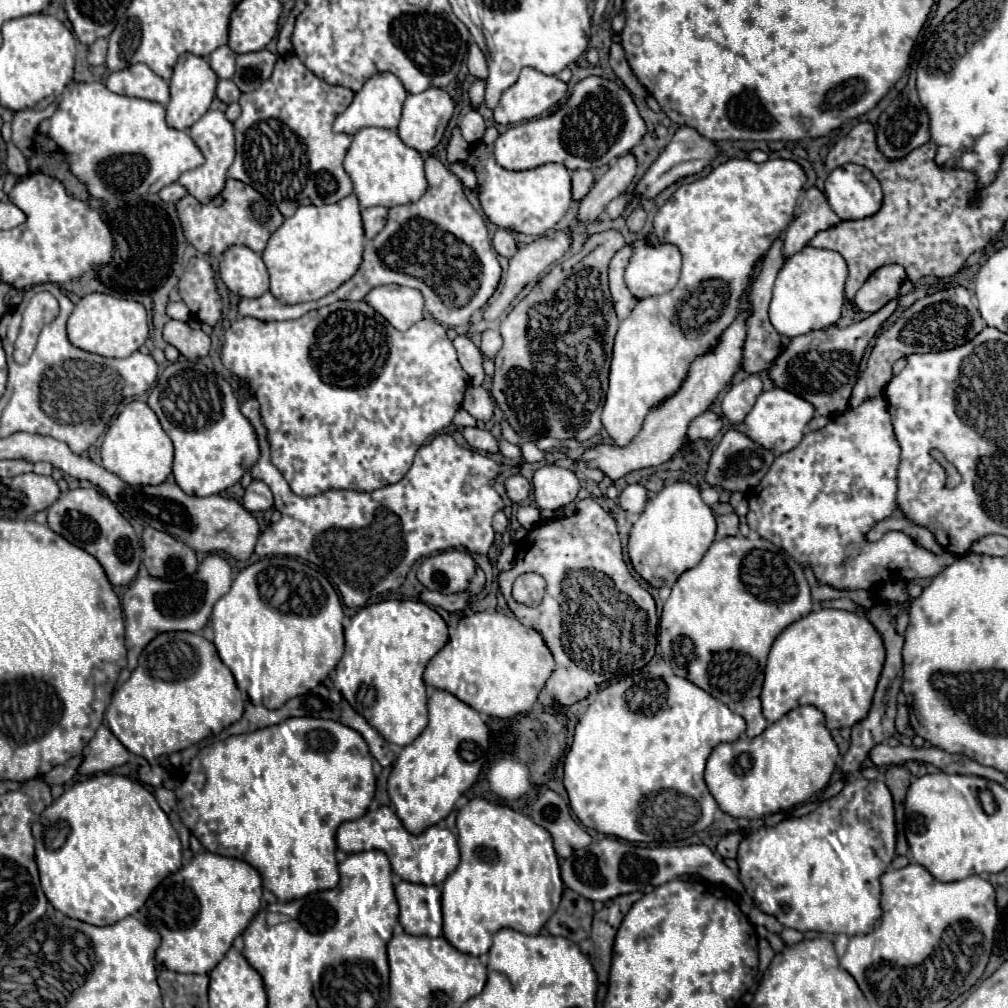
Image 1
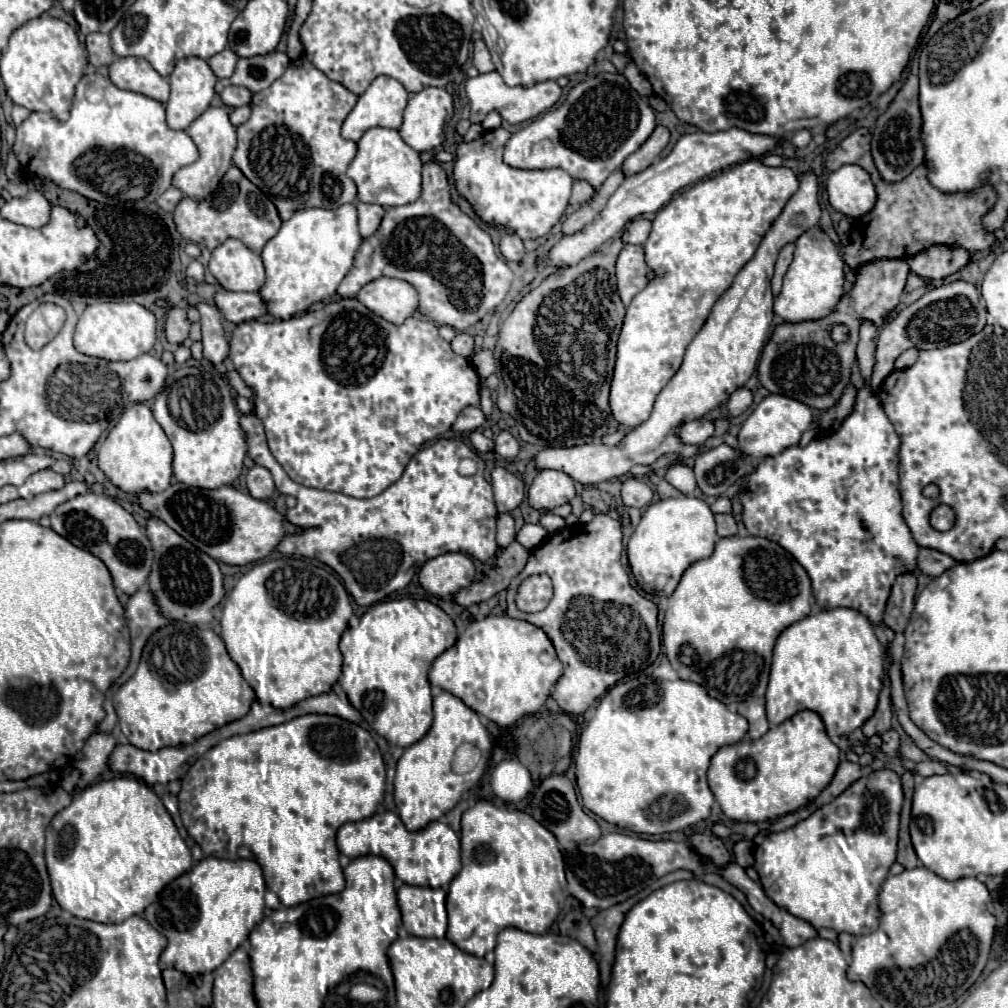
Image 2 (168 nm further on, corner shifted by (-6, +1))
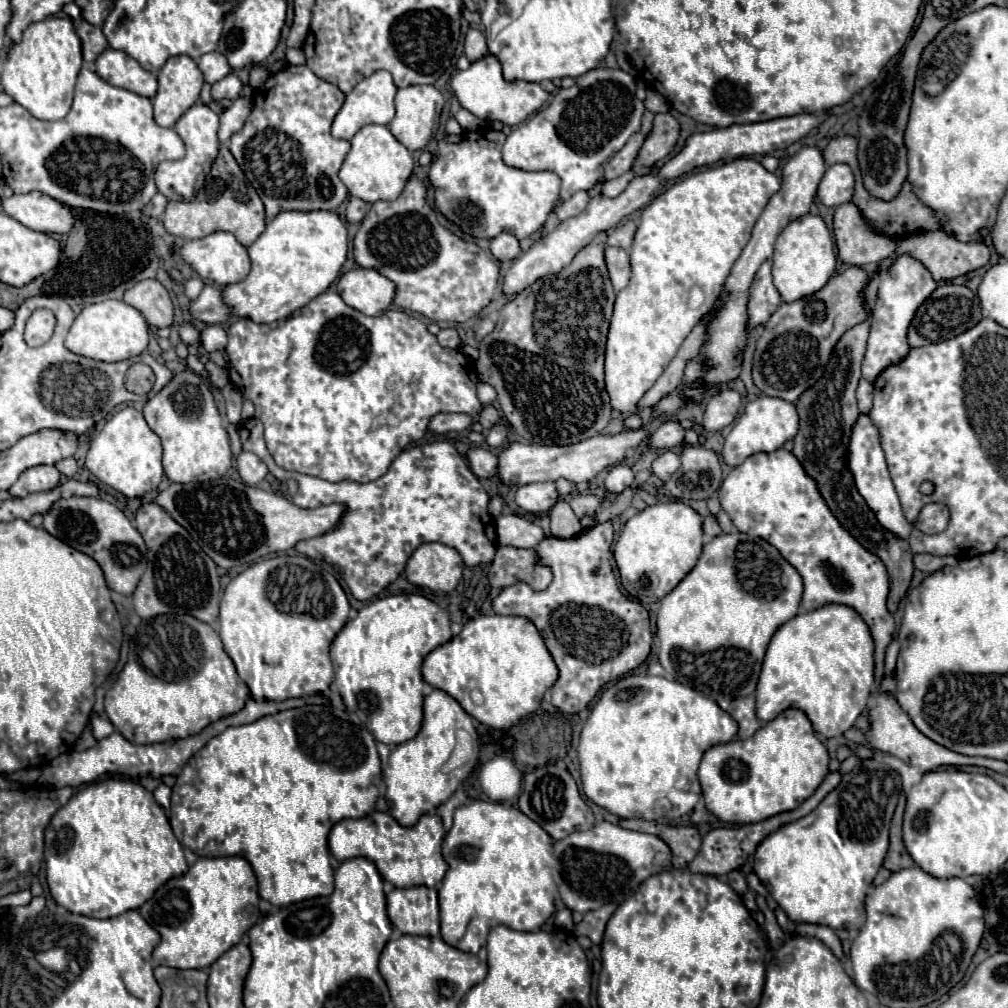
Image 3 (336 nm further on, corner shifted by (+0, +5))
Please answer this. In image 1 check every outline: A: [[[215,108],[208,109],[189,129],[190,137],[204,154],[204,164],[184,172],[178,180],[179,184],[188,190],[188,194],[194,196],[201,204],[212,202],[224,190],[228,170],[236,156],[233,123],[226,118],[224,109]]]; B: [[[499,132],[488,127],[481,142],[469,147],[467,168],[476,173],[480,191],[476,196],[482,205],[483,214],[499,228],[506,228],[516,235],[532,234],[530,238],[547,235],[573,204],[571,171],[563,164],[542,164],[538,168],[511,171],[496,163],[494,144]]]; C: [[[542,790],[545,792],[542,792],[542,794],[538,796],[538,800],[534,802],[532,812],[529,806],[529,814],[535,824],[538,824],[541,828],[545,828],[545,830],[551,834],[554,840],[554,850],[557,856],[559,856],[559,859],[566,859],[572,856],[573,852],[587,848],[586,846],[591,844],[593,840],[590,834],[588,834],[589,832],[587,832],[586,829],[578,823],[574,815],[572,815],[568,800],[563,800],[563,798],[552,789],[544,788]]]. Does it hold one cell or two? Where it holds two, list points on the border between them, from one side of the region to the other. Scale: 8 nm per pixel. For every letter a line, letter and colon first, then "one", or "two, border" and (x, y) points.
A: one
B: one
C: one

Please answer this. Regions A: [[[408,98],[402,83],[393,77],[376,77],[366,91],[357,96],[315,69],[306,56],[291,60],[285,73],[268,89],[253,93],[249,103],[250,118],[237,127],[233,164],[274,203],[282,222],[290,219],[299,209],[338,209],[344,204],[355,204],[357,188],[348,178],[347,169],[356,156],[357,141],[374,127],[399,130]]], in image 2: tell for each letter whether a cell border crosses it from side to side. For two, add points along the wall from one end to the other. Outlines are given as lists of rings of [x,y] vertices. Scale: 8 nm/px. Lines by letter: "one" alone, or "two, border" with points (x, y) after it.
A: two, border (358, 96), (340, 128), (340, 133), (345, 138), (356, 142)

